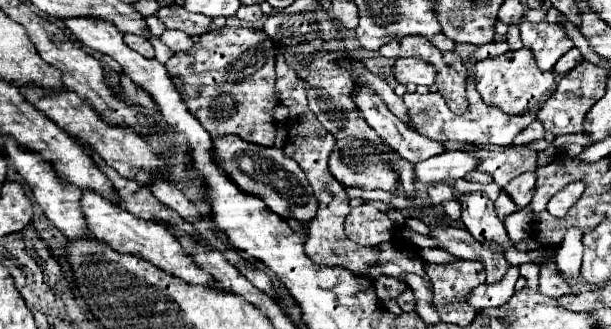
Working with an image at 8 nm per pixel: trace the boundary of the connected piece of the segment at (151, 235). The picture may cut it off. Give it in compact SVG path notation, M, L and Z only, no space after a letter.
M84 190L84 198L82 198L82 208L86 214L86 220L90 224L90 230L94 232L94 236L104 242L110 244L112 250L120 252L120 254L132 254L132 256L140 256L146 262L152 262L156 268L182 278L186 284L202 284L202 286L210 286L214 288L216 282L212 278L212 274L206 274L206 270L198 268L194 264L194 260L182 250L180 242L168 232L166 226L156 224L156 222L146 222L136 218L134 214L122 210L116 204L110 204L108 200L104 200L100 194L92 192L92 190Z

